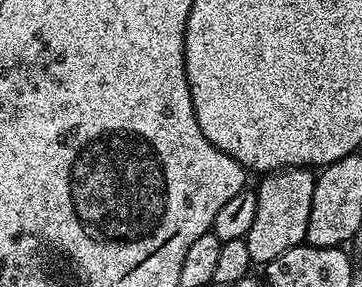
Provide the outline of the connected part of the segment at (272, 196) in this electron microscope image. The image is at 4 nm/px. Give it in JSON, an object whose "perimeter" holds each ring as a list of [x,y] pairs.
{"perimeter":[[[280,168],[259,179],[262,181],[256,185],[256,219],[245,239],[248,254],[255,265],[264,266],[280,258],[284,250],[292,250],[292,246],[305,241],[308,214],[312,214],[315,179],[315,173],[308,168]]]}

